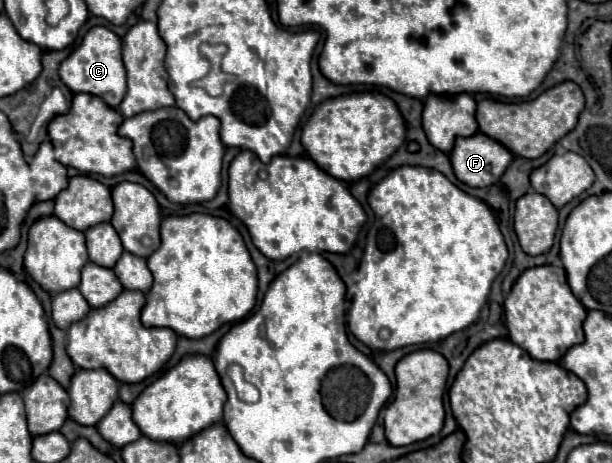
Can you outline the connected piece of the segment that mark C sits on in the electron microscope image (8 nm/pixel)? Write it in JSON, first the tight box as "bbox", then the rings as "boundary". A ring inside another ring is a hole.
{"bbox":[59,26,127,108],"boundary":[[[95,26],[91,28],[81,46],[63,60],[61,68],[59,68],[59,76],[63,80],[63,84],[73,92],[85,92],[85,94],[93,94],[99,96],[107,106],[117,108],[119,102],[123,100],[123,94],[127,92],[127,82],[125,82],[125,66],[121,60],[121,40],[115,32],[111,32],[105,26]]]}

